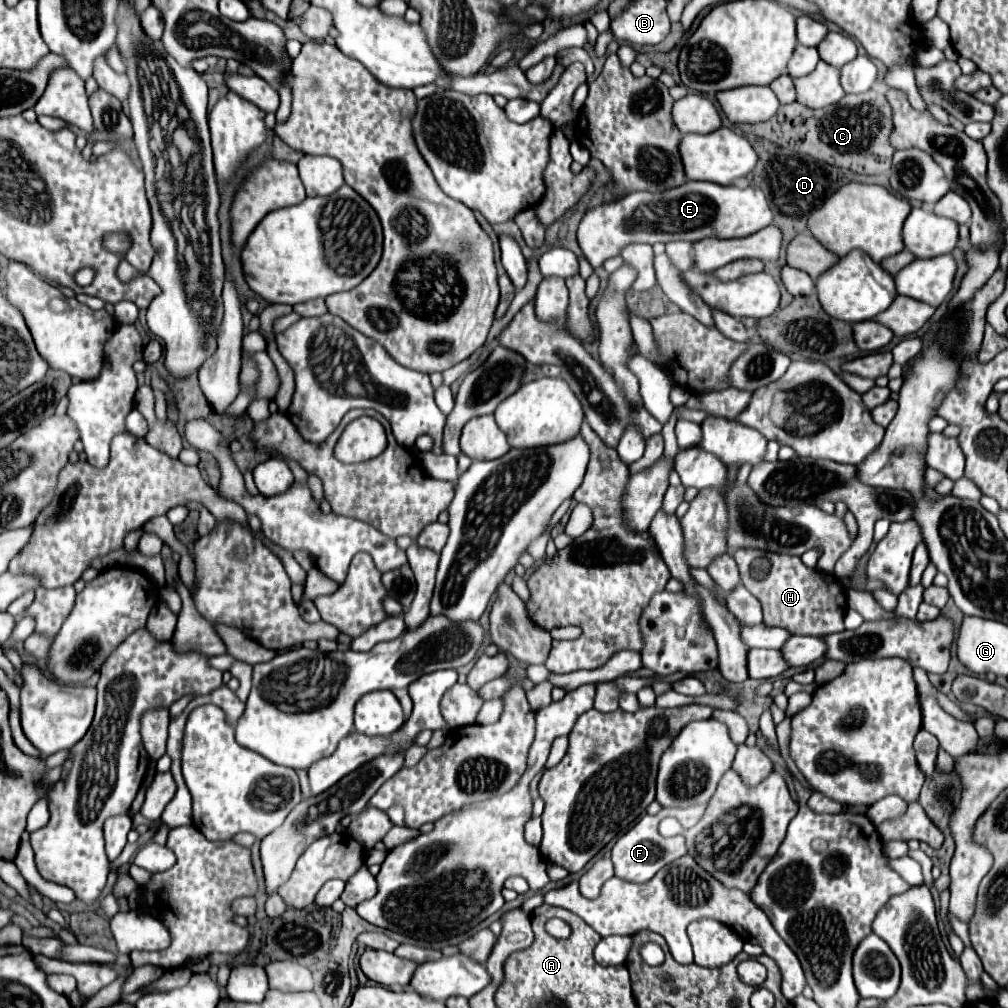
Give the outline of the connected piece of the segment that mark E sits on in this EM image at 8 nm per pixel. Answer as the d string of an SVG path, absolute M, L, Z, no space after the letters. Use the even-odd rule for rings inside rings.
M686 181L682 187L664 193L638 191L586 211L578 227L578 243L591 266L600 269L607 259L618 255L628 243L640 241L654 245L656 241L700 241L706 237L734 239L748 237L770 223L772 211L760 189L740 189L734 185L724 187L710 181Z

